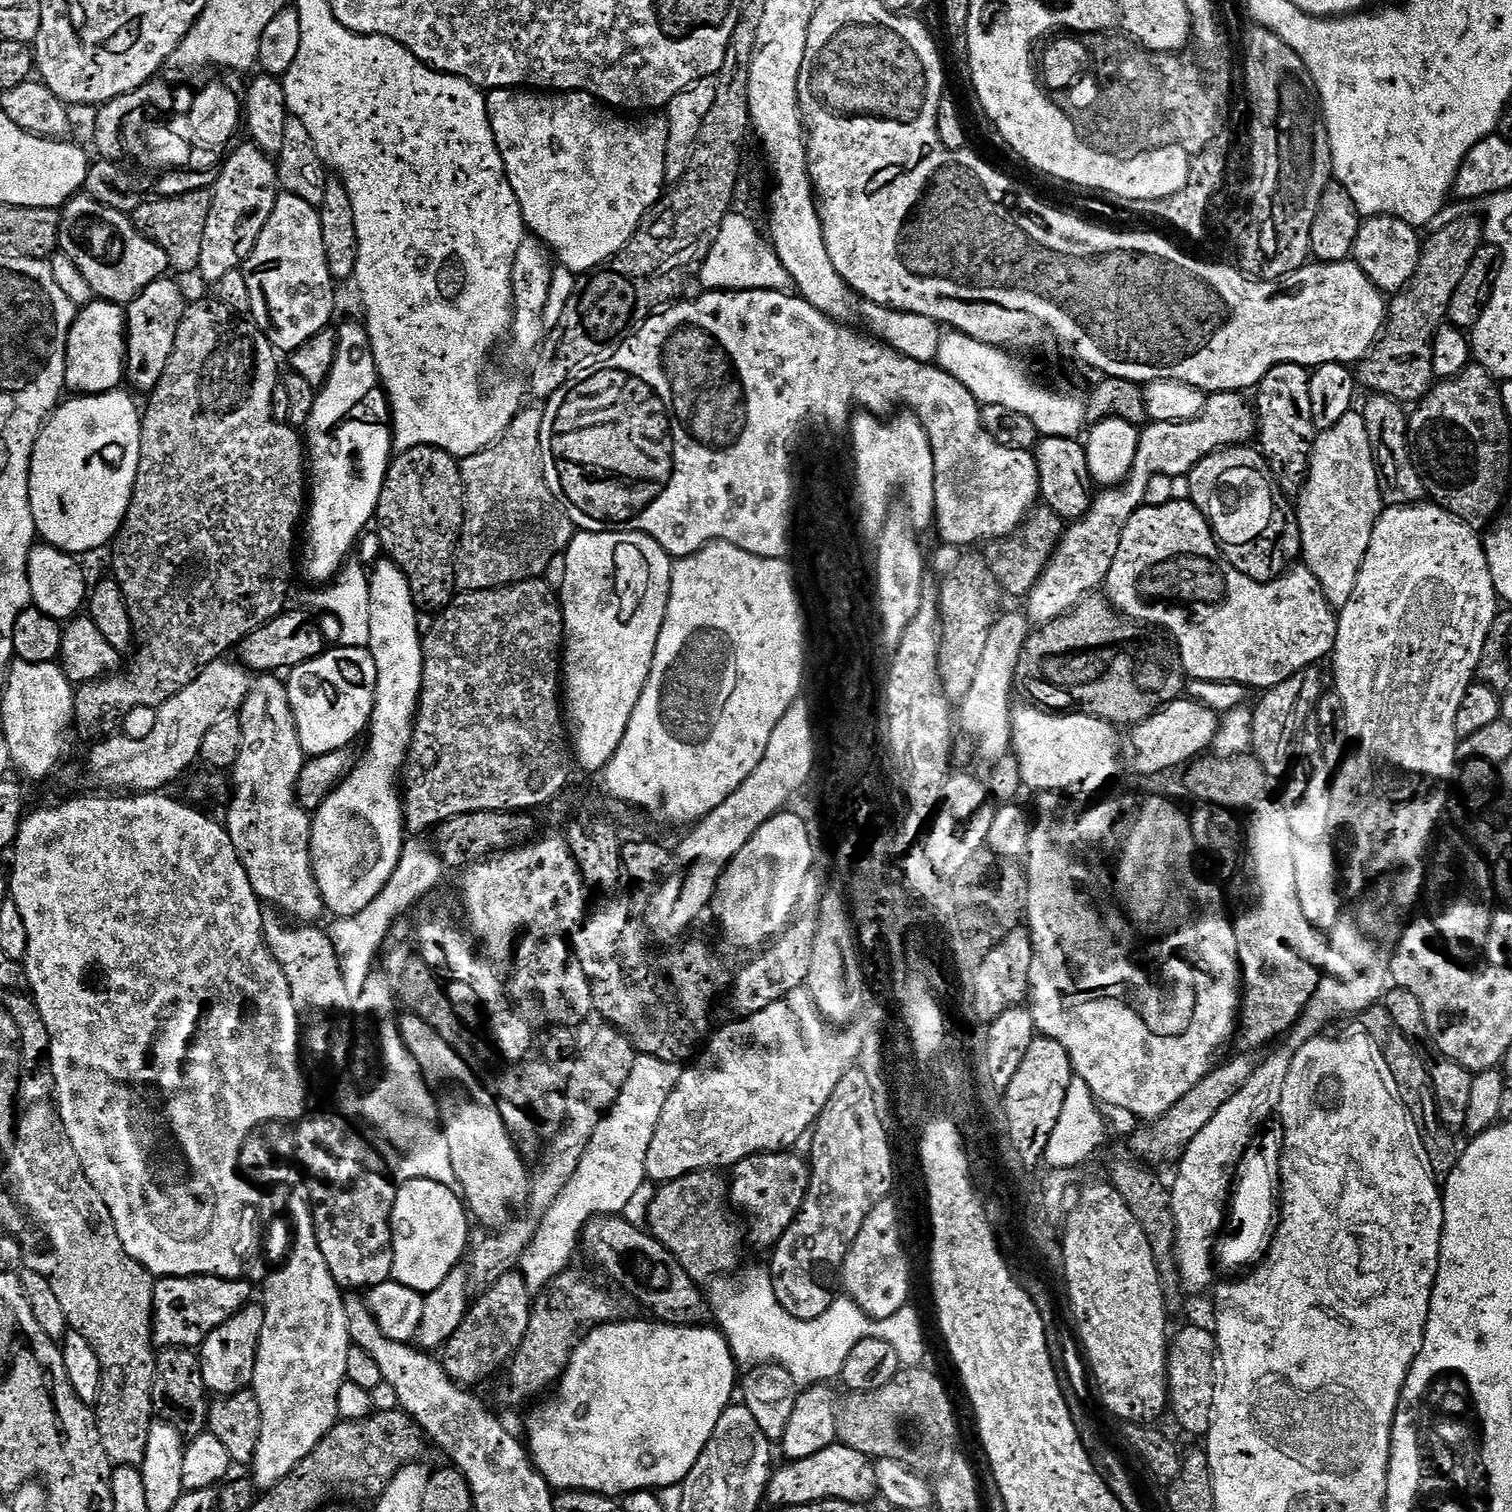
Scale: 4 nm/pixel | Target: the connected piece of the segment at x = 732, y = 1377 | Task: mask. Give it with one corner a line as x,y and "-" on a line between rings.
628,1320
625,1324
620,1323
602,1324
581,1335
576,1349
572,1351
572,1356
568,1360
568,1365
564,1368
564,1373
560,1375
554,1391
547,1397
549,1400
541,1408
534,1409
528,1416
528,1440
526,1439
528,1454
536,1465
536,1469
544,1475
549,1488
553,1490
598,1492
616,1498
630,1492
663,1490
669,1485
679,1485
690,1474
694,1462
698,1462
706,1442
710,1442
714,1434
714,1426
718,1426
718,1418
722,1418
724,1411
733,1403
732,1391
735,1388
737,1391
738,1388
738,1382
736,1386
738,1363
722,1331
715,1327
712,1329
661,1322
647,1324
644,1320

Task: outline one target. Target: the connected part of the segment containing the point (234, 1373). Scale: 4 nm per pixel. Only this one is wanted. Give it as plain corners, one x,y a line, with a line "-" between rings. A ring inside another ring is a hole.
249,1302
222,1326
214,1329
198,1349
202,1378
209,1393
216,1398
227,1398
245,1391
254,1378
260,1335
264,1325
264,1309
259,1303

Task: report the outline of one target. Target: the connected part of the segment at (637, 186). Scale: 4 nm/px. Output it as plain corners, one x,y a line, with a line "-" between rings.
494,88
487,93
488,117
494,130
494,138
498,150
502,154
504,169
508,175
510,186
520,203
527,231
537,240
541,240
550,249
551,255
560,260
572,271
572,274
583,274
609,260
618,250
626,246
626,242
636,232
649,208
653,208
666,188
664,179
664,159
666,158
666,142
668,141
668,121
663,115
648,114
645,120
623,120
623,115
609,114
602,107
601,101
589,92
565,92
563,94
541,94
536,90
517,90
514,88

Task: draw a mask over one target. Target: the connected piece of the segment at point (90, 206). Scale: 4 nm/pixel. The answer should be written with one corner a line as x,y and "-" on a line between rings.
77,194
66,205
66,230
61,231
58,240
63,251
82,270
86,282
90,282
93,297
108,300
111,304
127,306
138,298
138,294
147,292
148,287
169,271
170,265
166,258
166,250
153,240
147,240
143,234
132,225
131,215
127,211
119,212
111,203
100,203
85,194

